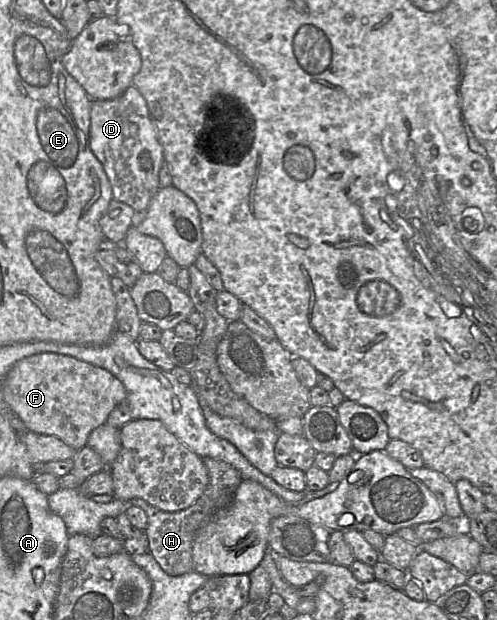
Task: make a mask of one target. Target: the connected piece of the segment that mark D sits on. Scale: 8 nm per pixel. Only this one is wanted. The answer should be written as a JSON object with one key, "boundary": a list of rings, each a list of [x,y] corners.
{"boundary":[[[131,85],[120,96],[110,100],[93,100],[90,111],[89,147],[100,161],[112,187],[115,200],[144,213],[160,188],[159,172],[164,163],[163,149],[149,115],[148,105],[138,89]]]}

